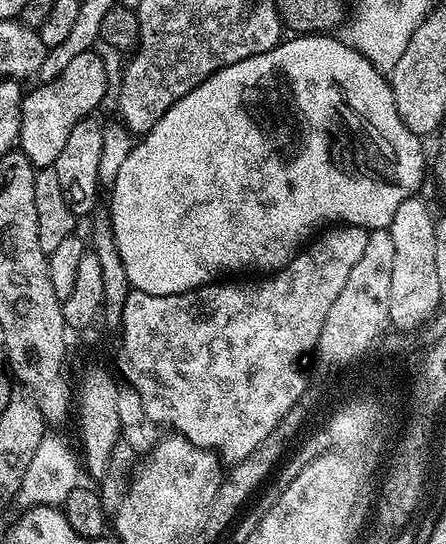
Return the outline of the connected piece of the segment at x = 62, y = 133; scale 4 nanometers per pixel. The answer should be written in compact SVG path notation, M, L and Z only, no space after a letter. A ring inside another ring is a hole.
M92 49L73 57L56 79L40 82L40 87L24 94L17 143L36 169L54 167L73 125L88 118L102 105L107 95L107 63L97 52Z

